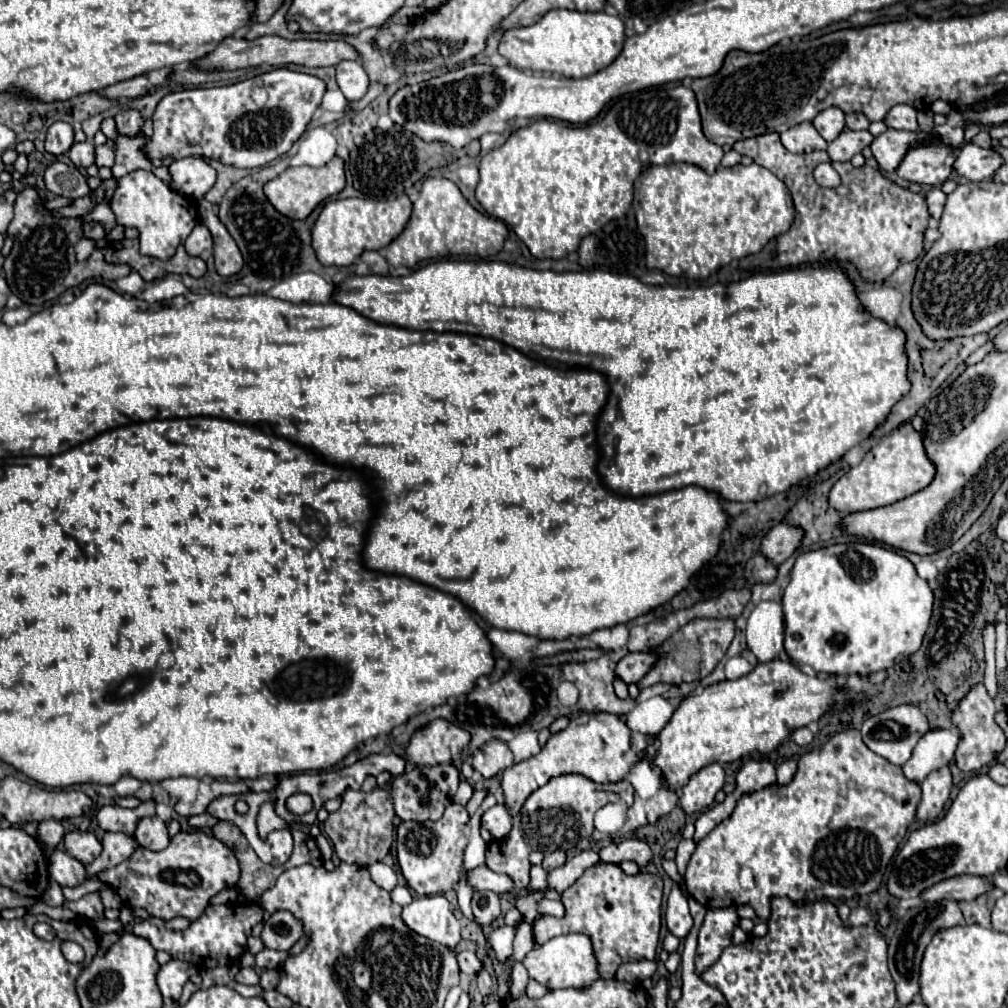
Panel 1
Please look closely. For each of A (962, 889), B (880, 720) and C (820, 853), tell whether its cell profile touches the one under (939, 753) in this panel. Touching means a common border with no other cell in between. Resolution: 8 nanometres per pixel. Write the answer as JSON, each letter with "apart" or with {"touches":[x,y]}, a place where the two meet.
{"A":"apart","B":{"touches":[915,746]},"C":{"touches":[909,778]}}

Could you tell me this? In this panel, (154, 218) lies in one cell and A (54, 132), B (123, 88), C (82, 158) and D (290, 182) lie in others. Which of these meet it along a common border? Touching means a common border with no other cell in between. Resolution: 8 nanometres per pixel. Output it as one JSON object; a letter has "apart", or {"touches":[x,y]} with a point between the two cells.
{"A":"apart","B":"apart","C":"apart","D":"apart"}

